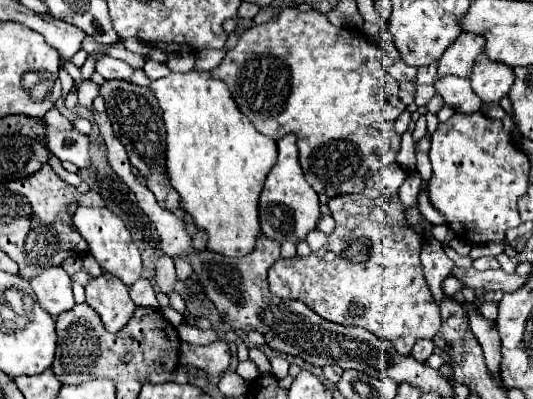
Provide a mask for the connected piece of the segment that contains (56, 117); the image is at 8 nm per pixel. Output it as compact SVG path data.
M54 106L44 116L46 122L46 146L60 158L76 164L78 168L90 168L90 136L80 134L68 118L64 118Z

